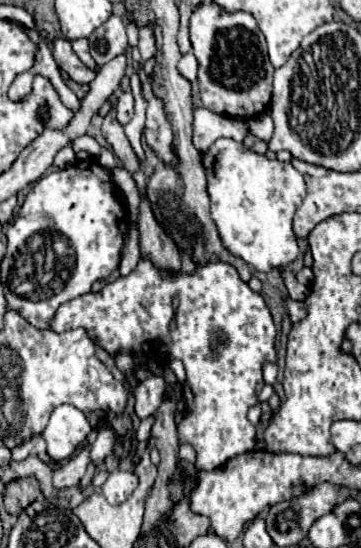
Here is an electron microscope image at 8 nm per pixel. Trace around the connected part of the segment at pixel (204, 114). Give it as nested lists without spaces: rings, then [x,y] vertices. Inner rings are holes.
[[[195,108],[193,116],[193,144],[199,152],[205,152],[221,136],[241,142],[249,132],[245,120],[215,114],[207,108]]]

